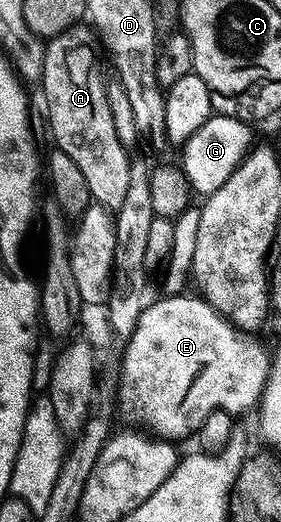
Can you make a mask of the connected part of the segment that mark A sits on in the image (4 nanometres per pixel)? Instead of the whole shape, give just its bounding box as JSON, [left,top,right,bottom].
[39,25,133,209]

